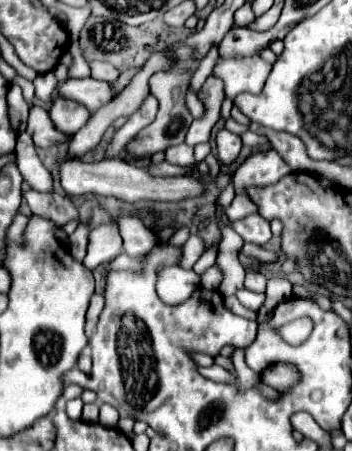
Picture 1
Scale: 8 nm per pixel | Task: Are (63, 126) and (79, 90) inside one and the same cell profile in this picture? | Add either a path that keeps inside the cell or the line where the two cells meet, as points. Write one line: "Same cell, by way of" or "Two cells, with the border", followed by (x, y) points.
Two cells, with the border (62, 98), (78, 101), (80, 104), (85, 105), (85, 107), (87, 107), (87, 109), (92, 114)

